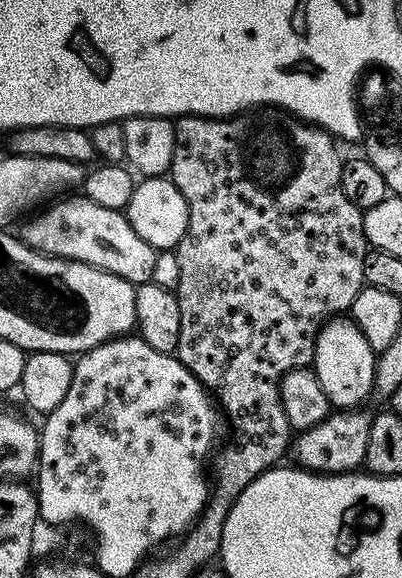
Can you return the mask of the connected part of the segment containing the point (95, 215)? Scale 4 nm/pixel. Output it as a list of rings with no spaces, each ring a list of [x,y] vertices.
[[[74,196],[63,197],[38,212],[43,214],[30,216],[35,218],[27,217],[21,223],[22,241],[53,258],[75,258],[78,262],[87,262],[135,284],[151,281],[157,253],[154,247],[136,236],[125,213],[112,208],[100,208],[100,204],[92,204],[85,196],[70,197]]]

